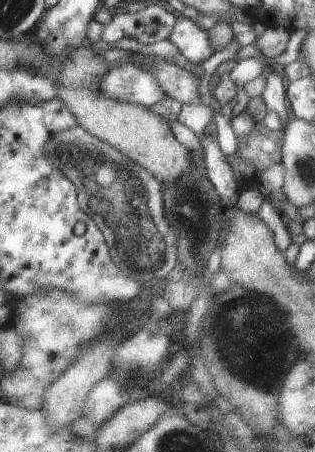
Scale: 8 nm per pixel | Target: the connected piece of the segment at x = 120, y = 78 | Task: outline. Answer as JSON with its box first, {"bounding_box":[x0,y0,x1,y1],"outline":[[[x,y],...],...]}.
{"bounding_box":[98,64,169,107],"outline":[[[114,64],[102,75],[98,87],[109,98],[145,107],[169,96],[152,73],[131,64]]]}

